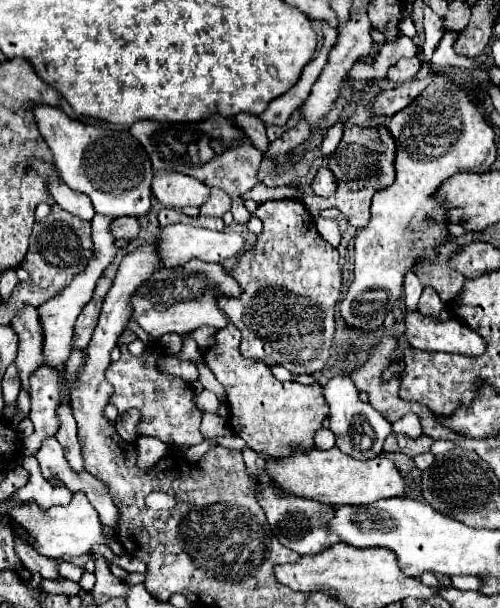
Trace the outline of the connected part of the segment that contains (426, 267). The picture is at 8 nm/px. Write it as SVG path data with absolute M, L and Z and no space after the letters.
M445 242L445 244L441 244L441 248L437 248L437 260L435 262L419 260L417 268L413 268L413 272L417 274L421 284L435 288L445 304L449 304L457 296L457 292L461 292L463 282L465 282L465 278L461 274L457 274L455 270L451 270L447 266L449 256L457 248L459 246L453 242Z

